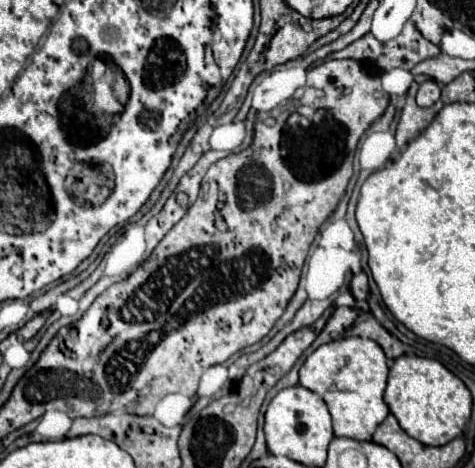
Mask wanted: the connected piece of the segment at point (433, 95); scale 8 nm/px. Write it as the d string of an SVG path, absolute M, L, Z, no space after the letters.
M428 79L420 85L418 89L418 95L416 95L416 103L420 107L432 107L436 101L440 99L440 87L436 85L436 81Z

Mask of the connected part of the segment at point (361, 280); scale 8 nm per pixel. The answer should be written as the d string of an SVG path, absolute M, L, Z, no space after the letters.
M364 273L354 275L354 277L352 277L352 283L350 283L350 289L352 289L352 295L354 295L358 301L366 299L366 295L368 295L368 277L366 277Z

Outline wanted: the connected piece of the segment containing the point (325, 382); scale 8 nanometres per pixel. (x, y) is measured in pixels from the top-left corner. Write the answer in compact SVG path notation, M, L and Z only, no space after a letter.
M346 337L320 345L306 357L300 367L300 385L318 393L332 415L334 435L358 441L370 441L376 427L388 417L390 409L384 403L384 389L388 379L386 355L372 339Z

